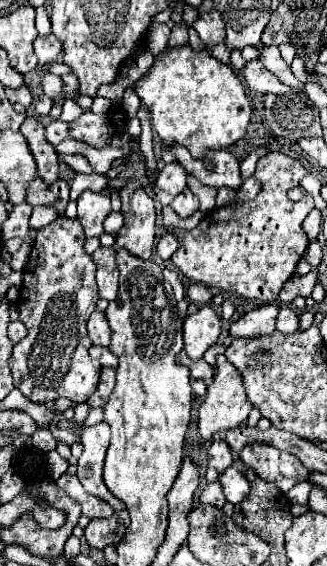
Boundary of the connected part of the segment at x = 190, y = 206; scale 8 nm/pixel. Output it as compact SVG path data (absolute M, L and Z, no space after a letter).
M186 188L180 196L176 196L176 200L170 206L180 218L188 218L198 210L198 198Z

